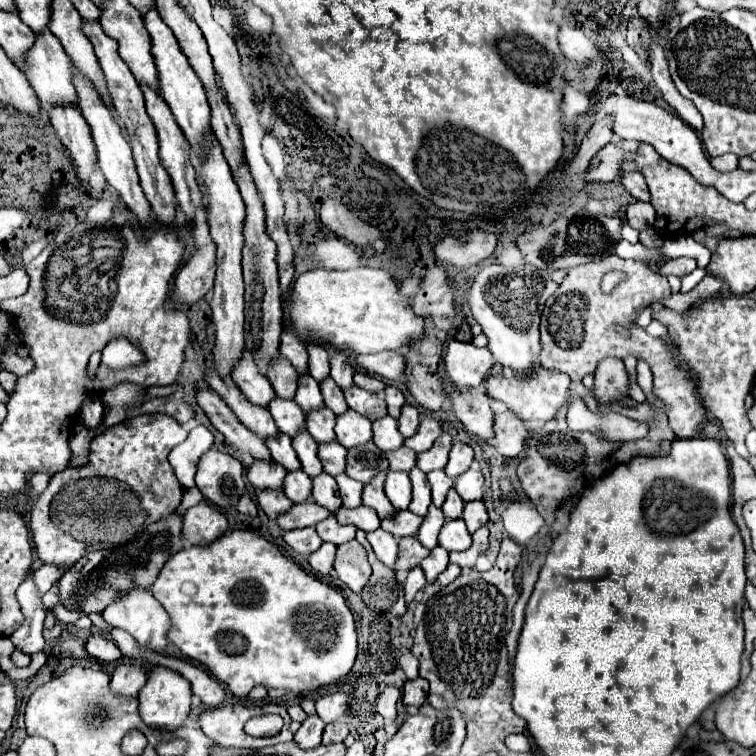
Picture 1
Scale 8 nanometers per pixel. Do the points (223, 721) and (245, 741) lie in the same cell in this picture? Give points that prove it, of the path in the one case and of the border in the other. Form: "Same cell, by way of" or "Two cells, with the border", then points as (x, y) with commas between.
Same cell, by way of (234, 732)

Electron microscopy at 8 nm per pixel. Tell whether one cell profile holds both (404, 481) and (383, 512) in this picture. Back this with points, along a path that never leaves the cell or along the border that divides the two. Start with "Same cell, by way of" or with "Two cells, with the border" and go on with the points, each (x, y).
Two cells, with the border (387, 473), (386, 481), (384, 484), (384, 492), (386, 492), (386, 496), (388, 496), (388, 500), (390, 500), (395, 510)

